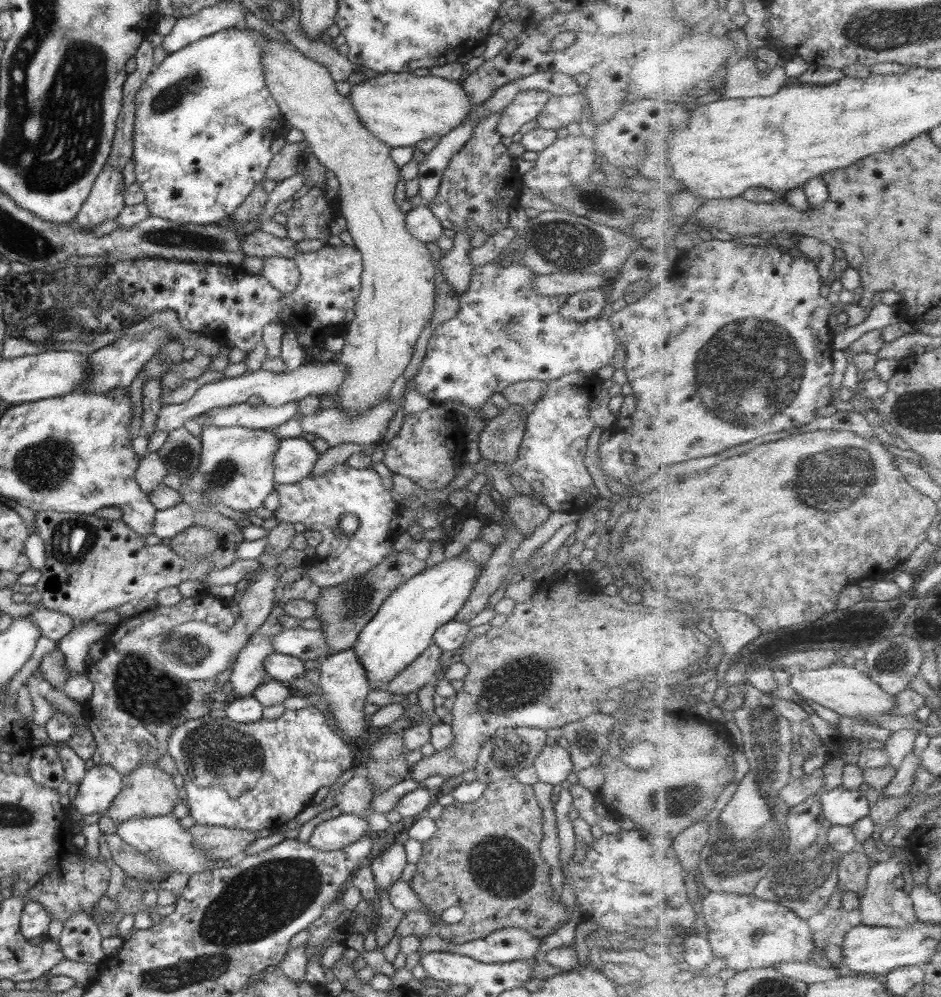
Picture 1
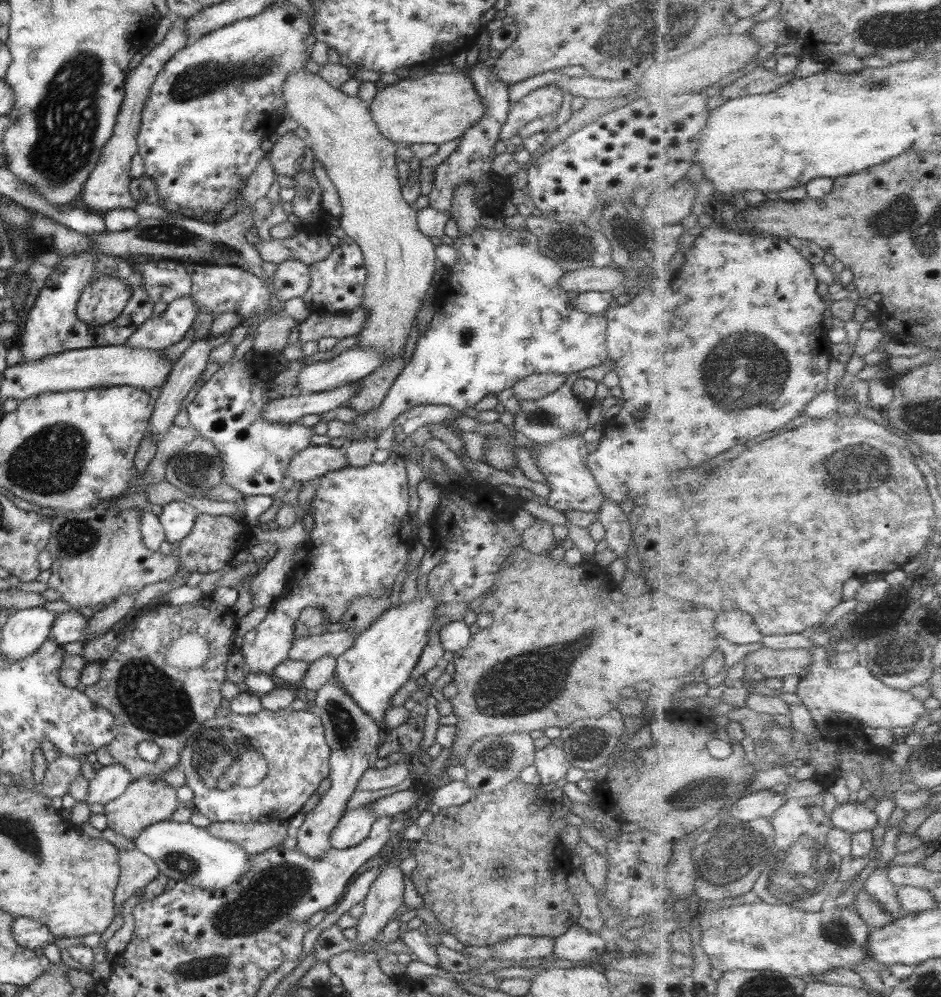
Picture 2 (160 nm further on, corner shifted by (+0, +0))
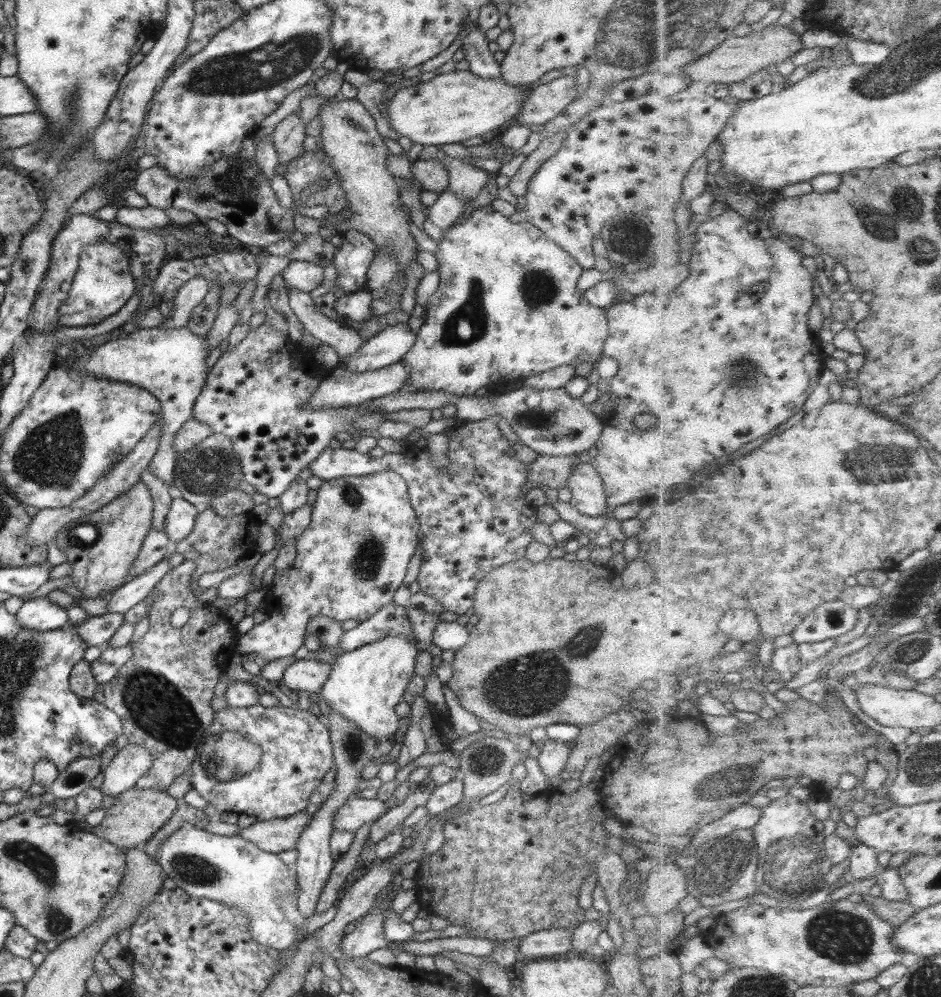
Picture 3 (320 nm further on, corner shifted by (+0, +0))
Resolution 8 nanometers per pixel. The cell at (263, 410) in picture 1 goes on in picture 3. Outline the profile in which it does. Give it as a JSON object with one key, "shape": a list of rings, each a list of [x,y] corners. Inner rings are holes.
{"shape":[[[400,362],[387,365],[385,368],[373,372],[349,372],[343,368],[333,369],[331,375],[320,380],[317,389],[309,397],[310,405],[314,407],[357,407],[369,400],[385,397],[391,393],[401,390],[405,379],[407,379],[406,366]]]}

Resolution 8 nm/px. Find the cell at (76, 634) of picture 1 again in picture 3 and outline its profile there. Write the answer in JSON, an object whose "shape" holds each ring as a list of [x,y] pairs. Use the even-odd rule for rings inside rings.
{"shape":[[[168,555],[163,557],[146,573],[130,578],[113,591],[106,605],[107,613],[124,613],[132,606],[135,606],[137,602],[145,600],[149,591],[155,587],[155,584],[170,569]]]}

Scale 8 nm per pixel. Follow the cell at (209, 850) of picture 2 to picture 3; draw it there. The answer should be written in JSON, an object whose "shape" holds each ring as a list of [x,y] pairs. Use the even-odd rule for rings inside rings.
{"shape":[[[184,825],[173,832],[159,845],[156,860],[166,878],[173,880],[176,888],[186,891],[189,896],[215,900],[240,910],[249,920],[247,933],[251,935],[251,941],[269,948],[272,953],[293,948],[303,936],[313,934],[330,922],[336,913],[335,905],[331,905],[323,912],[316,912],[309,918],[303,918],[296,905],[298,886],[292,867],[283,864],[277,855],[263,852],[255,848],[251,842],[245,842],[243,838],[215,836],[206,832],[201,825]]]}

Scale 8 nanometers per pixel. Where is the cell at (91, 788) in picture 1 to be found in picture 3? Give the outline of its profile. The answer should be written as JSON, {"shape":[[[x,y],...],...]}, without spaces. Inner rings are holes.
{"shape":[[[126,743],[116,751],[103,769],[103,781],[99,791],[103,796],[117,797],[136,787],[136,782],[152,765],[152,756],[142,746]]]}

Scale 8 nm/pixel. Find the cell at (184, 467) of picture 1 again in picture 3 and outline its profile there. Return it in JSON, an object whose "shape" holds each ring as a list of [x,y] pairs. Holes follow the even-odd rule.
{"shape":[[[211,433],[194,448],[181,452],[175,459],[173,484],[181,496],[200,513],[210,506],[211,500],[236,489],[244,478],[239,460],[233,454],[231,442],[221,433]]]}

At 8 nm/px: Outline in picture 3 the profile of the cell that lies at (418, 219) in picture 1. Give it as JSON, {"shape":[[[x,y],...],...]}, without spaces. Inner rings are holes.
{"shape":[[[447,190],[438,193],[436,200],[427,207],[426,218],[431,224],[437,226],[442,231],[449,228],[459,216],[466,215],[465,206],[467,201],[460,199],[456,194]]]}

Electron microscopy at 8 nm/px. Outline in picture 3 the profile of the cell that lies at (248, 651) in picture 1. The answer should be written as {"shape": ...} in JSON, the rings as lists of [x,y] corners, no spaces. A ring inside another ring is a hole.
{"shape":[[[381,470],[363,476],[346,476],[322,481],[316,491],[317,495],[315,502],[313,502],[311,507],[309,524],[294,540],[296,548],[294,565],[285,569],[277,569],[274,572],[270,585],[265,588],[267,591],[267,599],[264,606],[268,609],[268,617],[263,622],[254,624],[252,629],[248,630],[246,633],[241,636],[238,635],[235,640],[237,652],[241,654],[255,652],[257,654],[257,659],[260,662],[269,662],[270,660],[277,660],[278,658],[285,658],[286,656],[293,655],[300,646],[304,645],[306,624],[314,616],[323,615],[339,622],[342,622],[343,620],[358,620],[359,622],[363,622],[376,610],[391,603],[393,593],[401,586],[401,580],[403,580],[403,576],[405,576],[407,562],[409,562],[411,556],[415,554],[415,548],[417,548],[418,545],[418,519],[415,516],[414,510],[411,508],[405,482],[403,482],[403,479],[398,474],[395,474],[395,471]]]}

